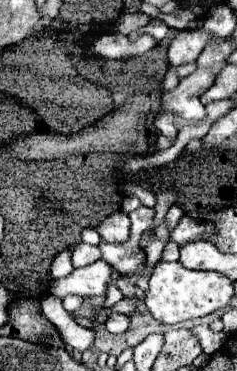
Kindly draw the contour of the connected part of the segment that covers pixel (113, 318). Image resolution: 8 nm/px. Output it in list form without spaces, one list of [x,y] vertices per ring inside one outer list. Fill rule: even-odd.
[[[110,312],[108,318],[106,318],[106,322],[104,322],[104,328],[108,332],[112,332],[112,334],[122,334],[122,332],[128,330],[128,324],[130,324],[128,316],[118,314],[118,312]]]

